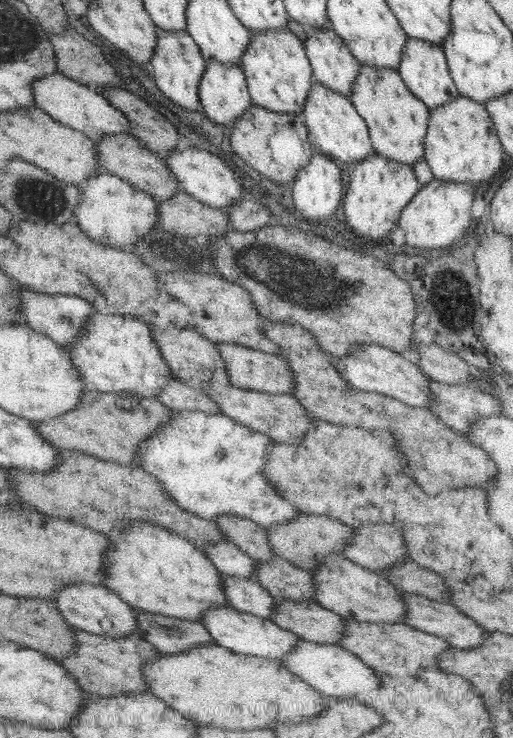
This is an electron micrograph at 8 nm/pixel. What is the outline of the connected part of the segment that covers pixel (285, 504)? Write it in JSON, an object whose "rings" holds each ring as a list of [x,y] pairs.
{"rings":[[[173,411],[169,422],[139,444],[136,464],[154,474],[184,512],[212,522],[221,514],[233,514],[266,529],[289,522],[302,511],[266,480],[264,456],[270,442],[266,433],[254,432],[223,413]]]}

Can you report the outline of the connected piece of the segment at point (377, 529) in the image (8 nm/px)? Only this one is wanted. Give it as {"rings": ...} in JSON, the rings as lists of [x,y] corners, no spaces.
{"rings":[[[360,524],[354,526],[355,534],[349,538],[343,556],[356,564],[362,565],[371,571],[382,573],[391,568],[395,562],[410,560],[410,550],[407,548],[406,536],[396,524]]]}

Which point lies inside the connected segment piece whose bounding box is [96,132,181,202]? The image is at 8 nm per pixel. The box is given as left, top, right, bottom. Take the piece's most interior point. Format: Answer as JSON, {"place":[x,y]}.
{"place":[123,155]}

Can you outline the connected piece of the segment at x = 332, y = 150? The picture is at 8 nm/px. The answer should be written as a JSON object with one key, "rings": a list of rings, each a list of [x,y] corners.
{"rings":[[[314,81],[302,114],[306,117],[311,136],[320,146],[319,152],[330,156],[331,159],[342,160],[352,167],[358,161],[375,154],[369,137],[369,127],[348,96]]]}

